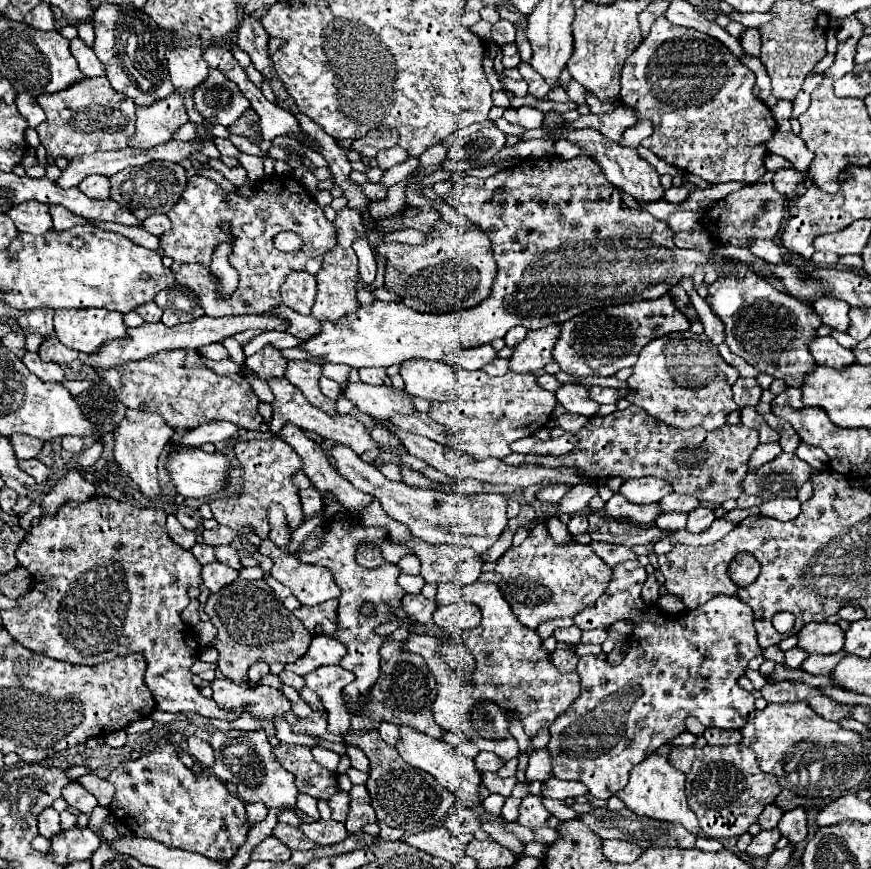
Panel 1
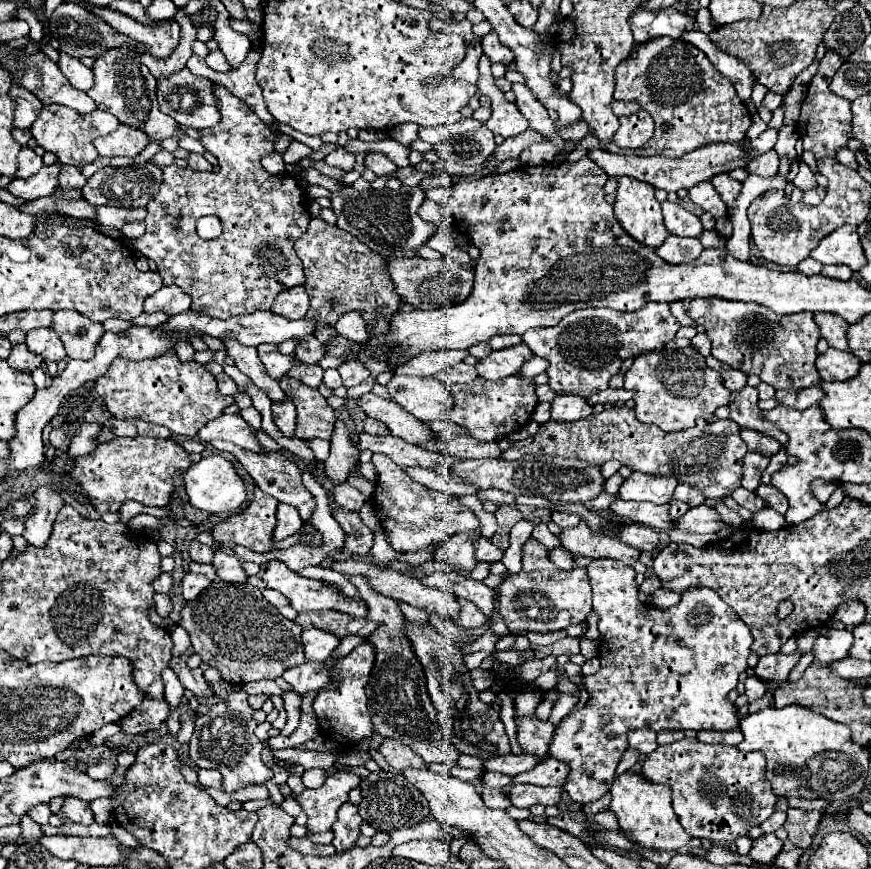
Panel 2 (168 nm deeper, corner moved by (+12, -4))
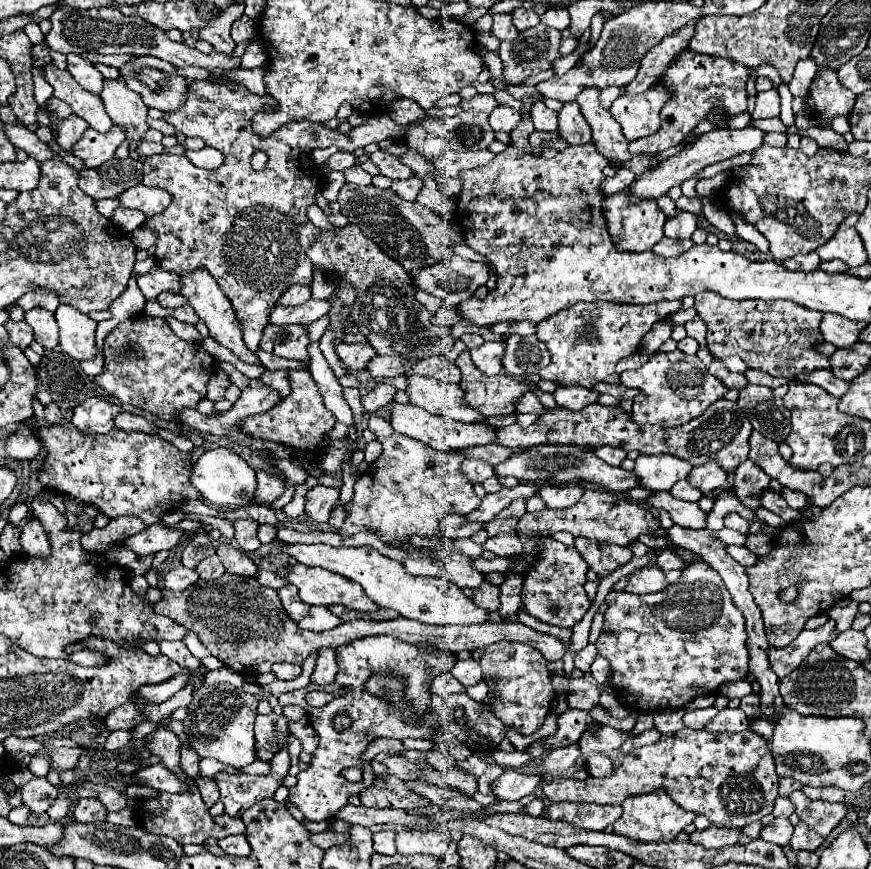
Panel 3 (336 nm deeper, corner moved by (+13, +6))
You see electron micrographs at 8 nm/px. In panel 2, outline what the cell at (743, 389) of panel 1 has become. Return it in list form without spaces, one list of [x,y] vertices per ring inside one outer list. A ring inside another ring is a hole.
[[[746,386],[738,392],[732,392],[728,406],[730,406],[730,418],[734,422],[738,422],[742,428],[762,432],[762,434],[778,440],[782,446],[788,444],[786,434],[778,426],[774,426],[770,420],[762,418],[760,408],[758,408],[758,390],[756,388]]]

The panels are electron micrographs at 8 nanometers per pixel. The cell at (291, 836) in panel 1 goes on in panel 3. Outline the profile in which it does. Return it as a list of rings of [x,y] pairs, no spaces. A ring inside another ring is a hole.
[[[321,832],[321,834],[313,834],[309,836],[309,840],[315,844],[315,846],[321,846],[323,850],[331,848],[331,846],[337,846],[337,844],[345,844],[347,842],[347,836],[345,834],[339,834],[339,832]]]

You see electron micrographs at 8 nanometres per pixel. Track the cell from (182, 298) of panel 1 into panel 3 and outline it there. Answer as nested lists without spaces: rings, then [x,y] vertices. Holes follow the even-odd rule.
[[[155,266],[145,276],[139,276],[137,284],[139,284],[139,290],[143,292],[143,296],[147,300],[157,298],[161,292],[175,292],[175,294],[181,292],[181,278],[179,278],[179,274],[165,272],[159,266]]]

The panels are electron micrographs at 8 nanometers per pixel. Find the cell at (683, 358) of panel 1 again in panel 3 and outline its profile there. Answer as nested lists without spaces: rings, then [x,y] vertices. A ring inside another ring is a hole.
[[[657,352],[641,368],[627,370],[621,374],[621,384],[641,390],[633,400],[633,418],[637,424],[657,424],[663,428],[681,426],[697,416],[701,416],[707,406],[723,398],[729,388],[719,382],[707,368],[701,366],[697,358],[675,352]]]

